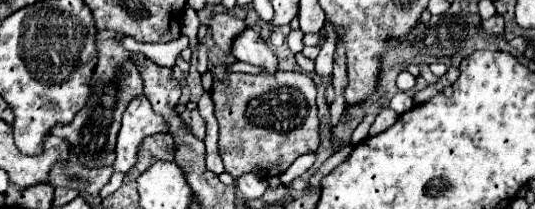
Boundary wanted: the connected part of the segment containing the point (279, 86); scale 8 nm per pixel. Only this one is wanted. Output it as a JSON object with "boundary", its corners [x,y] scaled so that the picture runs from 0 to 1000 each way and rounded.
{"boundary":[[[411,301],[393,330],[396,349],[396,426],[393,464],[400,493],[400,550],[411,598],[407,636],[407,713],[419,770],[422,828],[437,856],[460,828],[479,828],[493,856],[527,837],[550,761],[568,732],[587,732],[598,694],[598,579],[591,550],[591,416],[587,388],[568,349],[516,340],[516,349],[430,349],[422,301]]]}

